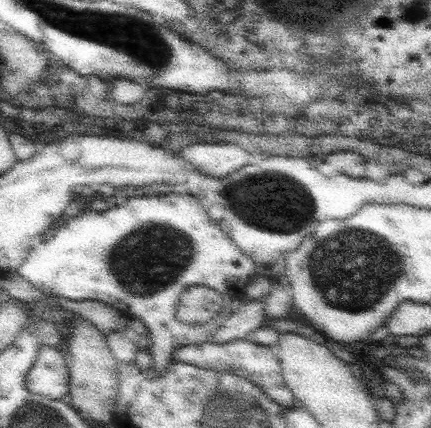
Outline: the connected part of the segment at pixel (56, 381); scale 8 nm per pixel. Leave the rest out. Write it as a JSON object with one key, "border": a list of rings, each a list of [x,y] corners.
{"border":[[[40,347],[38,357],[26,375],[26,391],[30,395],[60,399],[62,395],[68,395],[68,383],[70,369],[64,349]]]}

